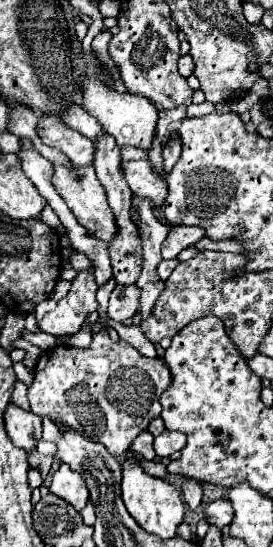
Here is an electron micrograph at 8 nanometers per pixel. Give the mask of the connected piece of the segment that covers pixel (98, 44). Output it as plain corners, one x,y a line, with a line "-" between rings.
102,30
93,40
91,45
92,53
96,53
98,58
104,63
104,67
114,75
116,81
121,82
120,74
118,73
118,68
112,61
108,53
108,44
112,38
112,34
106,30

